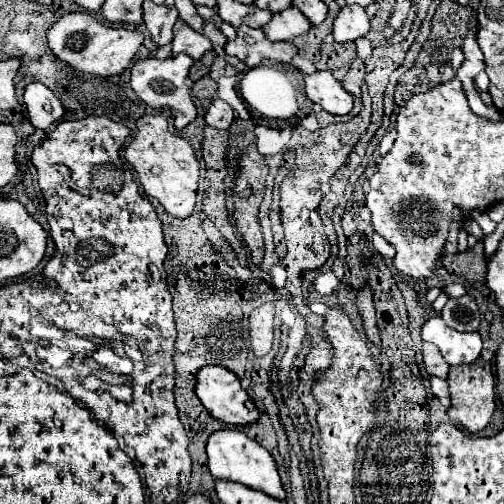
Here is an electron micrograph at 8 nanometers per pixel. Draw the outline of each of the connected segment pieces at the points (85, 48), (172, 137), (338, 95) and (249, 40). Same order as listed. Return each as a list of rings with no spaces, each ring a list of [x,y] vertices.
[[[69,13],[47,31],[47,45],[57,59],[65,61],[77,71],[99,75],[99,77],[119,75],[131,63],[141,43],[143,43],[141,33],[123,27],[103,25],[91,13]]]
[[[169,111],[143,115],[135,123],[135,137],[125,145],[125,159],[135,169],[145,195],[157,199],[173,217],[189,217],[197,201],[199,161],[183,137],[169,131]]]
[[[327,71],[305,75],[305,93],[331,115],[347,115],[353,109],[353,97]]]
[[[241,25],[237,29],[237,39],[225,43],[225,51],[241,59],[247,67],[257,67],[265,61],[289,63],[293,55],[297,55],[297,47],[293,43],[273,43],[265,37],[263,29],[253,29],[247,25]]]

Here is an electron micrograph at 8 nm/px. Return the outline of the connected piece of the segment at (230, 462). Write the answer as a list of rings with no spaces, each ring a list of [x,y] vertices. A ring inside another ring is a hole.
[[[235,429],[215,431],[207,441],[207,457],[209,457],[209,471],[217,479],[229,479],[235,483],[243,483],[251,489],[259,489],[275,499],[285,499],[285,491],[277,473],[277,465],[269,451],[249,439],[245,433]]]

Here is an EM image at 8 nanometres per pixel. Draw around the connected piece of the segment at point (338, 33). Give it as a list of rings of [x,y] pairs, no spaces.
[[[345,5],[341,7],[333,23],[333,37],[337,43],[347,43],[347,41],[355,41],[367,35],[369,29],[371,25],[369,25],[369,17],[365,9],[359,5]]]

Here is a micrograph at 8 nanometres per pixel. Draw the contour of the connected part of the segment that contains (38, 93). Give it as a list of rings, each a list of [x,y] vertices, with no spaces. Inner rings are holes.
[[[29,83],[25,87],[25,105],[29,113],[29,121],[35,129],[47,129],[63,115],[61,101],[47,89],[43,83]]]

